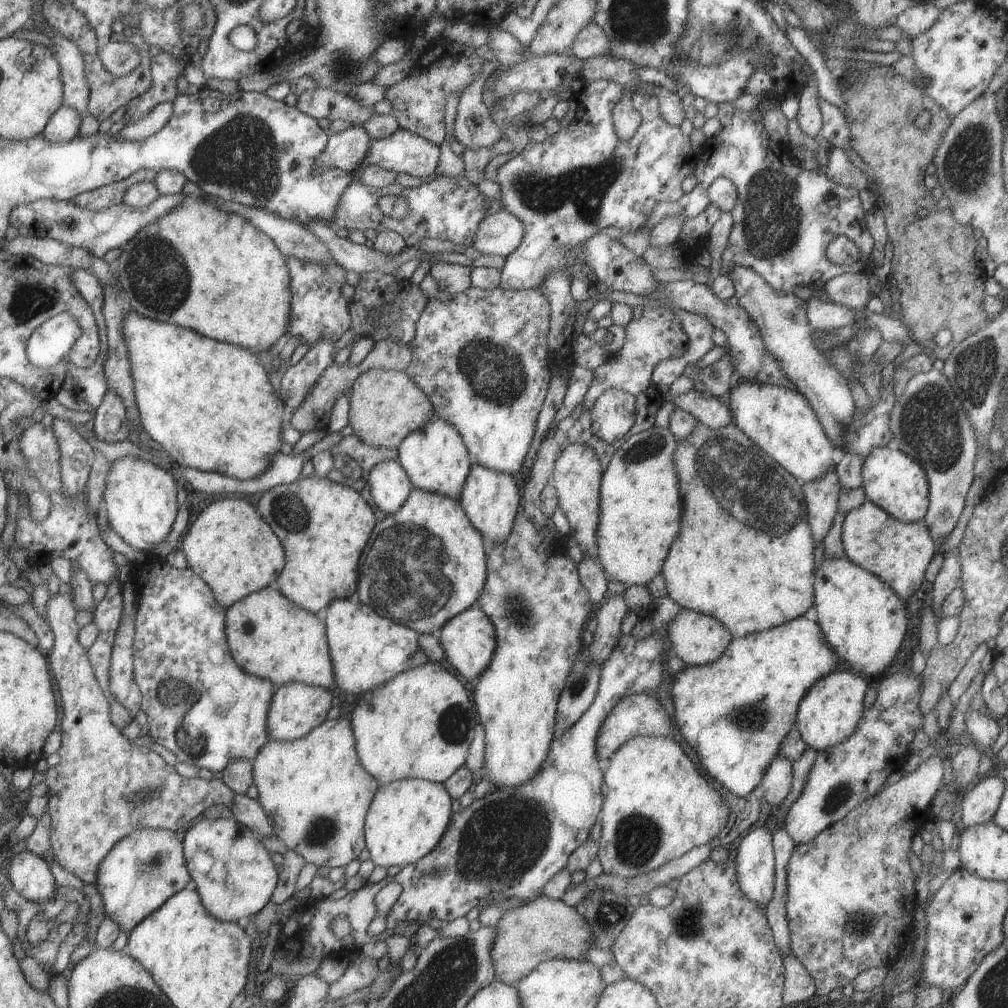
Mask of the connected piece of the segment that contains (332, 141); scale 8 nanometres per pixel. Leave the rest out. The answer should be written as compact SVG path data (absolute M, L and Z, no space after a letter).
M354 125L346 130L329 135L325 149L315 160L319 171L340 169L352 173L370 152L372 139L362 125Z

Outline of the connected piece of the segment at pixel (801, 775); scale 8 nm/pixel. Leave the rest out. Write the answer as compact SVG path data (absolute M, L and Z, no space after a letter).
M807 746L806 750L795 761L791 762L793 766L793 783L791 784L788 796L778 805L778 821L772 832L776 832L778 829L784 827L783 822L787 817L787 812L790 810L792 804L794 804L794 801L798 800L798 797L801 795L816 755L817 752Z

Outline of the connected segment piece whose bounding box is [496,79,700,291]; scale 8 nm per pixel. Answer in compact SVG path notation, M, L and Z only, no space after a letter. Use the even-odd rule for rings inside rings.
M598 79L582 92L573 93L568 99L570 109L560 124L562 128L554 136L542 142L530 140L517 156L499 166L496 182L500 185L501 204L516 215L525 226L520 246L509 254L501 268L501 287L523 291L536 289L558 264L567 260L569 247L576 247L586 239L600 233L601 228L616 226L627 232L645 228L647 218L658 201L677 201L683 197L682 181L694 174L699 151L694 151L690 137L682 133L678 125L669 125L659 111L659 102L648 95L648 118L630 140L622 140L613 125L614 105L626 95L625 88L608 79Z

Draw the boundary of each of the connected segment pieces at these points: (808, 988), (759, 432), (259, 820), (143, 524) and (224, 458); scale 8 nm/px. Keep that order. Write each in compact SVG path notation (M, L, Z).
M794 953L783 956L785 966L785 985L783 1001L785 1006L796 1006L798 1002L805 1001L817 992L815 980L809 974L808 969L796 958Z
M744 379L728 394L732 421L754 444L801 482L819 479L837 464L838 453L808 400L796 389Z
M234 793L231 810L235 819L254 831L261 840L264 836L274 835L273 824L259 800L250 798L246 793Z
M123 456L112 461L105 482L104 507L110 526L131 547L152 555L152 550L172 530L179 511L176 475L146 459Z
M132 308L125 314L122 332L128 349L128 365L126 368L131 372L133 378L141 425L149 438L156 440L158 444L163 446L165 449L164 454L172 458L181 467L197 468L204 472L222 473L241 481L259 477L269 467L274 454L280 451L280 446L283 443L280 430L282 420L287 418L288 411L280 395L270 384L268 370L260 366L256 354L252 354L250 350L240 348L236 344L224 344L224 342L212 340L208 336L200 336L198 332L192 332L190 328L180 328L176 324L162 323L159 320L148 318Z

